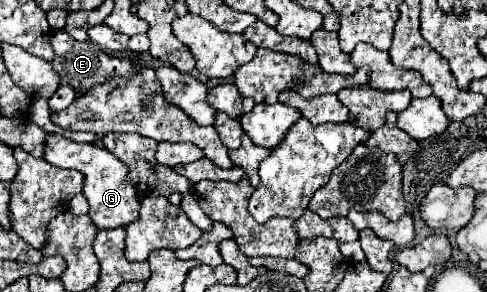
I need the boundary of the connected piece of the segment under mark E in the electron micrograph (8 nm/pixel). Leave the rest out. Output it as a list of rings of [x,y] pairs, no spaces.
[[[57,31],[51,39],[53,51],[55,51],[55,59],[53,59],[53,69],[59,73],[61,83],[63,85],[71,85],[77,93],[87,91],[93,85],[103,83],[109,77],[115,75],[131,75],[131,61],[129,59],[119,59],[119,57],[111,57],[107,55],[103,49],[99,49],[99,45],[91,43],[91,41],[75,41],[73,37],[69,37],[65,31]]]

